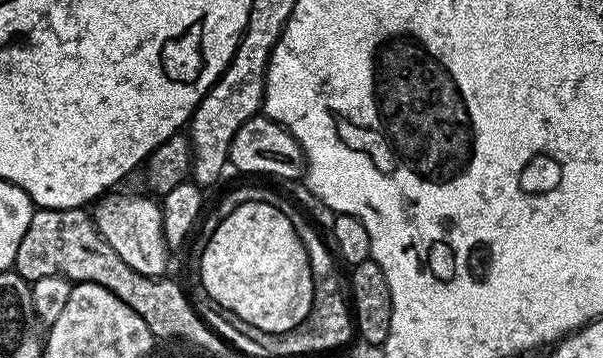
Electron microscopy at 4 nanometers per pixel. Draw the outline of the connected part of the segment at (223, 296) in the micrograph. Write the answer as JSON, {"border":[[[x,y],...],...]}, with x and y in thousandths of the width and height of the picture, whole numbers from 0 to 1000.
{"border":[[[413,564],[398,570],[371,615],[365,615],[365,637],[352,648],[352,670],[345,670],[345,693],[338,693],[338,715],[332,726],[333,807],[362,855],[370,855],[376,880],[405,894],[410,911],[431,916],[441,933],[469,933],[491,916],[511,883],[521,835],[517,793],[517,749],[511,737],[511,704],[504,704],[504,682],[484,637],[484,615],[443,564]]]}

